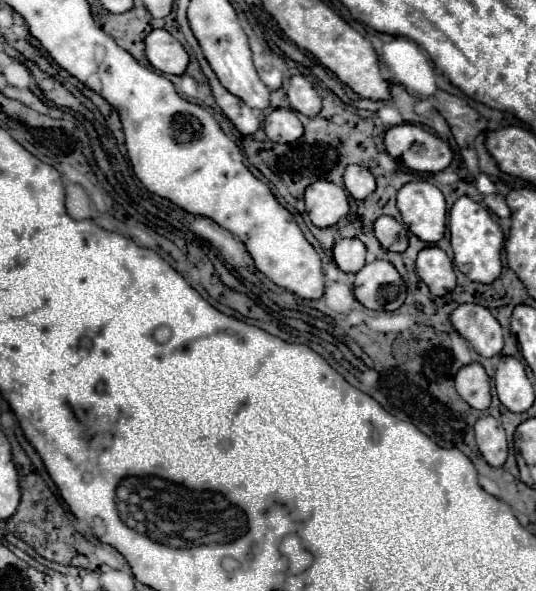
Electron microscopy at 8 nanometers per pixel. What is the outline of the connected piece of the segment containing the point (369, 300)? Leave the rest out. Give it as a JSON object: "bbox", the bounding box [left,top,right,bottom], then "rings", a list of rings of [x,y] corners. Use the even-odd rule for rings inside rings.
{"bbox":[355,260,405,312],"rings":[[[387,260],[365,264],[355,276],[355,298],[365,308],[393,312],[405,302],[405,282]]]}

